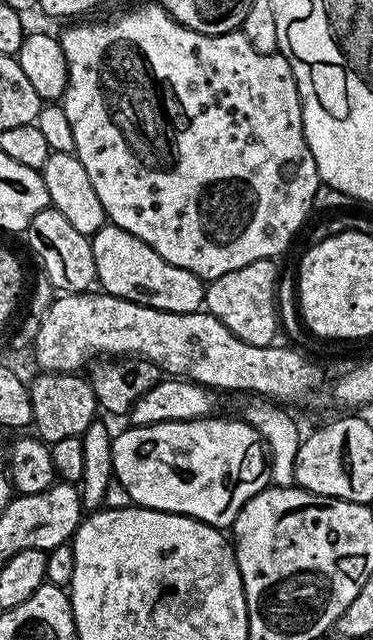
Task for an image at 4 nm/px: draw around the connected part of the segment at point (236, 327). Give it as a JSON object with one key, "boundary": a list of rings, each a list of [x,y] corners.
{"boundary":[[[260,258],[235,272],[212,279],[205,287],[204,309],[220,320],[239,340],[256,346],[274,345],[277,334],[277,265],[271,258]]]}

